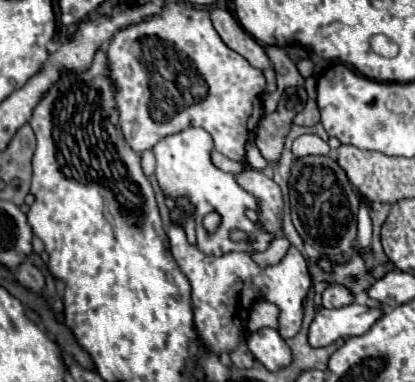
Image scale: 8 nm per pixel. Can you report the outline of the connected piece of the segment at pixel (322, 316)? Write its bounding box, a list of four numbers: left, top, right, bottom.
[308,304,384,346]

